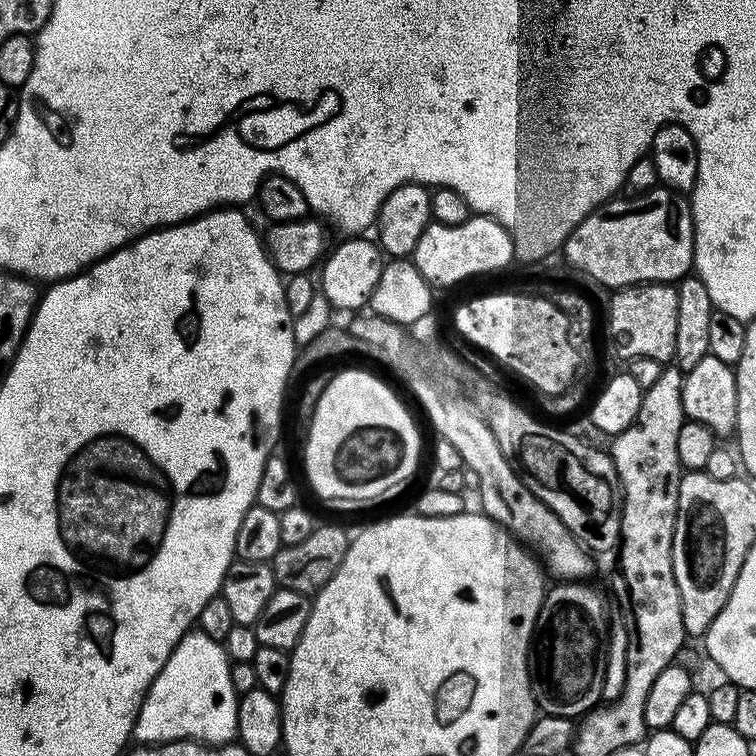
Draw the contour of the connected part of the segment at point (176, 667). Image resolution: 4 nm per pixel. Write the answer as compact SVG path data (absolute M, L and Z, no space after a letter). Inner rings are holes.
M201 630L185 632L144 695L136 719L135 739L141 745L151 745L152 732L148 728L178 734L181 740L196 740L196 732L208 732L211 728L235 730L238 726L238 691L232 681L231 667L221 641L208 637Z

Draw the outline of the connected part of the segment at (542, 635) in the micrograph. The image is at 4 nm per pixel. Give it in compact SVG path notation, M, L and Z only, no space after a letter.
M556 582L545 591L528 654L532 696L541 713L580 718L601 703L602 640L596 637L596 631L603 629L609 619L603 594L588 582Z

